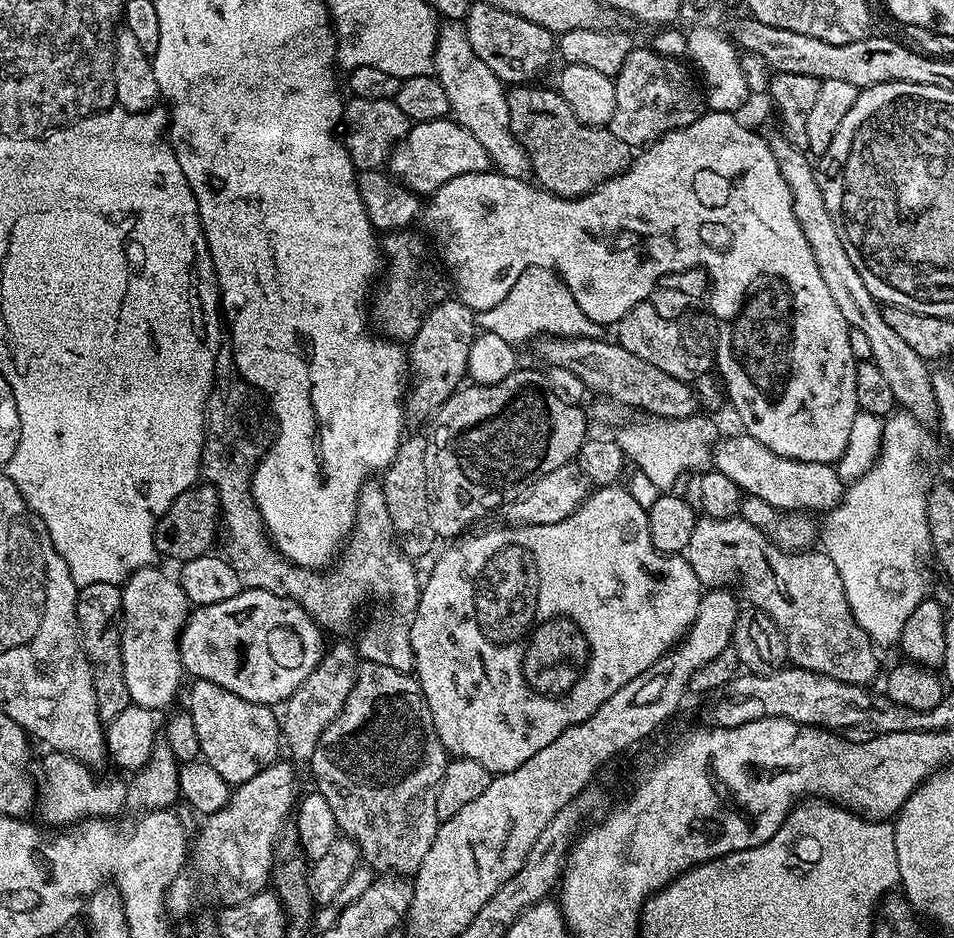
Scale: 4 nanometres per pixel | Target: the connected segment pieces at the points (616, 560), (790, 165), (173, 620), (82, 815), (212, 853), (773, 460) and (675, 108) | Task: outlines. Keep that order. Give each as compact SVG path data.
M620 482L605 484L589 491L587 498L582 501L578 511L562 522L554 522L550 526L521 524L519 526L507 526L508 528L492 528L489 532L478 533L477 536L470 534L465 538L457 539L453 543L457 543L453 548L446 549L437 558L436 565L432 568L432 573L426 576L420 589L420 601L418 602L416 617L410 626L410 642L408 644L412 648L412 653L416 659L414 675L420 681L420 689L423 690L426 702L430 706L430 714L434 718L434 726L438 730L438 738L442 742L444 749L453 757L461 756L462 758L470 758L474 762L482 762L482 766L486 766L486 770L493 774L509 772L518 766L522 766L522 762L526 762L526 758L534 758L534 754L538 754L538 750L542 750L545 746L550 746L550 742L554 742L554 738L558 738L558 734L570 730L570 726L586 722L586 718L590 718L594 714L594 710L598 710L598 706L602 706L602 702L606 702L606 698L618 694L618 690L622 690L622 686L626 686L626 682L630 682L634 678L638 678L638 674L650 670L650 666L654 666L654 662L658 662L658 658L662 658L671 648L675 648L683 640L684 635L690 630L694 618L698 618L698 606L702 595L702 586L698 582L698 574L694 574L690 562L684 559L683 555L659 552L650 538L647 507L643 503L640 505L639 498L630 489L623 488L622 485L623 483Z
M783 135L771 137L770 143L778 170L782 170L786 186L790 186L794 218L798 218L798 226L802 226L806 242L810 242L814 262L818 262L818 274L822 274L838 310L842 310L842 318L846 318L849 328L858 330L870 341L871 361L878 366L878 370L882 370L890 390L894 390L897 405L916 420L928 422L928 419L937 415L935 390L932 388L933 373L928 372L929 365L921 356L914 354L910 346L906 346L898 333L886 326L881 305L870 294L870 290L866 290L866 282L862 282L858 270L854 270L854 262L850 262L846 249L842 247L842 238L838 238L838 230L834 230L834 218L830 218L830 210L826 210L826 202L822 202L822 190L816 181L813 161L801 149L789 144Z
M159 567L140 568L133 572L122 585L122 610L124 619L120 625L120 645L122 646L122 674L126 674L126 690L130 690L132 704L151 710L164 708L176 696L180 679L186 673L180 661L180 632L188 620L190 605L179 579L159 572Z
M64 752L47 753L44 760L44 777L38 780L38 813L48 826L71 826L80 823L81 820L89 818L116 818L120 811L125 811L128 802L128 785L120 780L99 780L89 765L83 764L81 760L75 760Z
M274 763L254 774L254 778L245 784L235 785L229 795L228 805L205 819L208 821L204 829L203 824L199 829L200 837L194 840L196 861L193 864L191 861L190 871L176 876L168 887L166 911L169 917L190 915L196 908L199 896L223 906L235 906L269 887L274 872L274 857L277 855L276 839L284 823L288 818L290 820L290 813L298 800L296 772L291 768L291 763L284 763Z
M739 435L728 436L725 440L724 437L717 439L712 449L712 464L715 471L731 478L740 487L741 493L762 498L762 502L789 514L797 510L812 514L815 508L818 513L824 514L835 508L843 498L846 484L840 480L833 465L782 458L766 450L766 446L762 446L762 442L758 442L753 436Z
M651 46L633 47L632 52L622 62L622 70L614 78L614 118L612 132L633 150L643 149L679 128L690 126L706 111L706 101L697 77L687 63L666 58Z

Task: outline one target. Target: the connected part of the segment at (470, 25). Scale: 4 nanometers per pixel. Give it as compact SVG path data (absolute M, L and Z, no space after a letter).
M476 2L473 3L472 9L468 11L462 23L470 38L470 46L474 46L474 54L478 54L478 58L482 58L482 62L486 62L486 66L490 66L490 70L494 70L494 74L499 80L504 81L505 85L524 86L535 81L532 79L551 62L552 56L554 60L557 37L534 22L526 22L526 18L518 18L518 14L498 10L486 2Z

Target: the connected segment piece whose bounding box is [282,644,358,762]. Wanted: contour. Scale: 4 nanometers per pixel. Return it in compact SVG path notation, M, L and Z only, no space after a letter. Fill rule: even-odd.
M336 644L333 648L331 645L310 674L310 678L306 678L306 682L302 682L298 690L294 690L294 694L282 708L284 711L284 716L282 712L282 740L287 751L288 748L292 751L293 761L311 761L317 744L321 743L324 729L330 726L330 722L334 722L334 718L338 718L342 706L346 706L346 698L350 690L354 690L357 675L357 649L353 645L351 648L348 644Z

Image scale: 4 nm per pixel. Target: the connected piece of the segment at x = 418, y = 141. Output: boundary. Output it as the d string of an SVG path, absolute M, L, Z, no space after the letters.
M445 118L425 124L413 123L407 134L393 148L386 161L386 168L411 192L431 194L450 182L450 178L458 178L460 174L489 171L490 161L482 142L478 142L478 138L474 138L468 128L456 123L455 119Z

